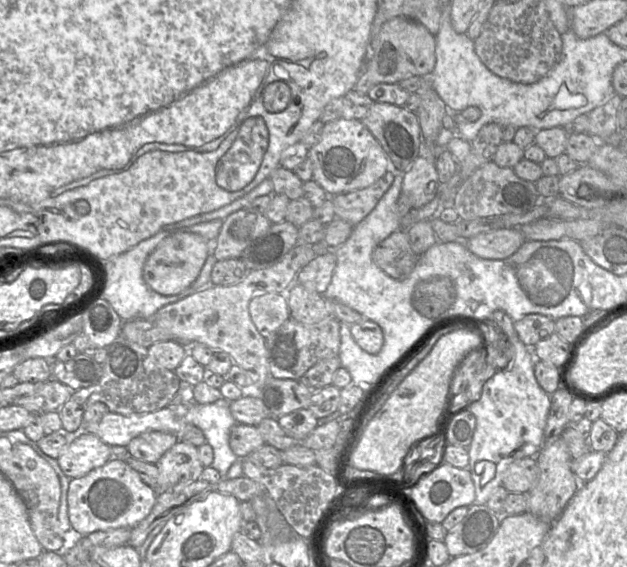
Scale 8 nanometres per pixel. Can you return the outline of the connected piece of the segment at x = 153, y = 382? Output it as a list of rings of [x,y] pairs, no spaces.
[[[119,335],[106,349],[107,355],[99,381],[73,391],[58,410],[63,430],[70,433],[82,431],[83,414],[95,402],[103,402],[110,412],[119,414],[153,412],[168,406],[176,393],[183,389],[176,373],[159,365],[148,348]]]

